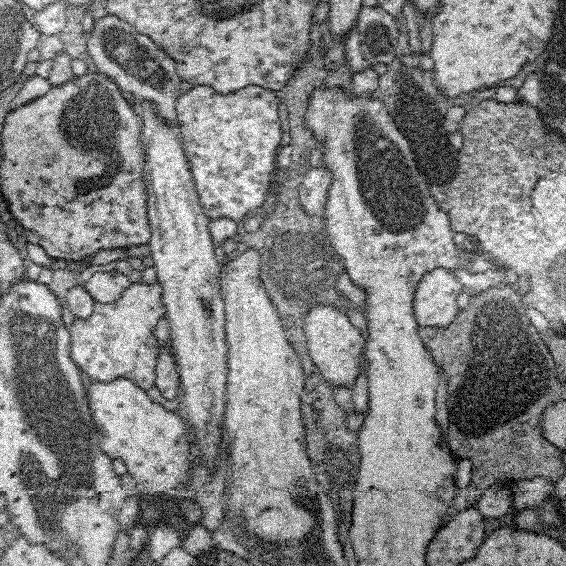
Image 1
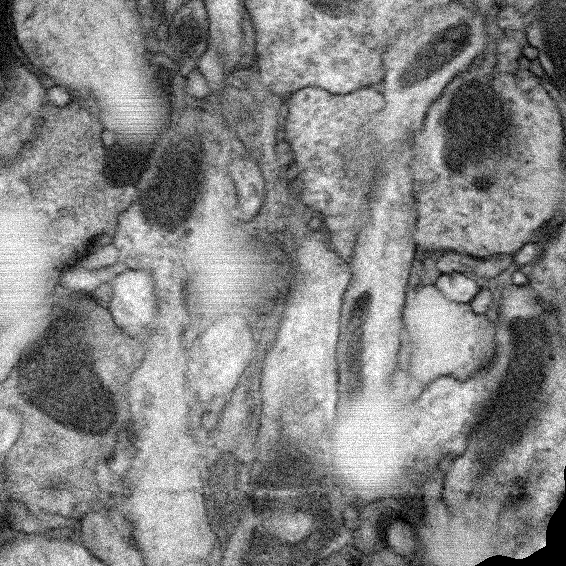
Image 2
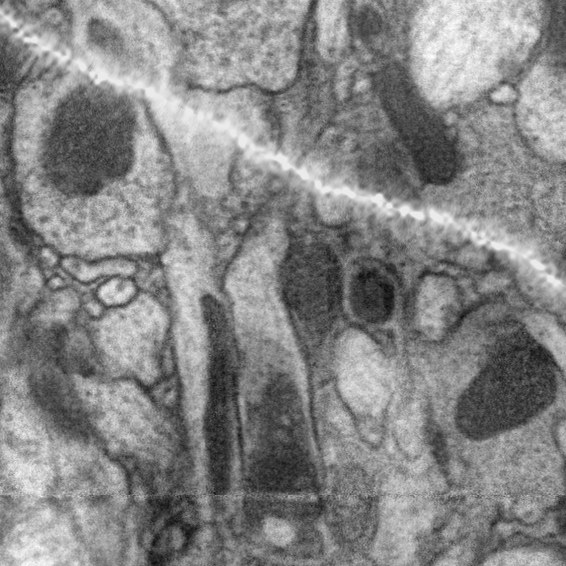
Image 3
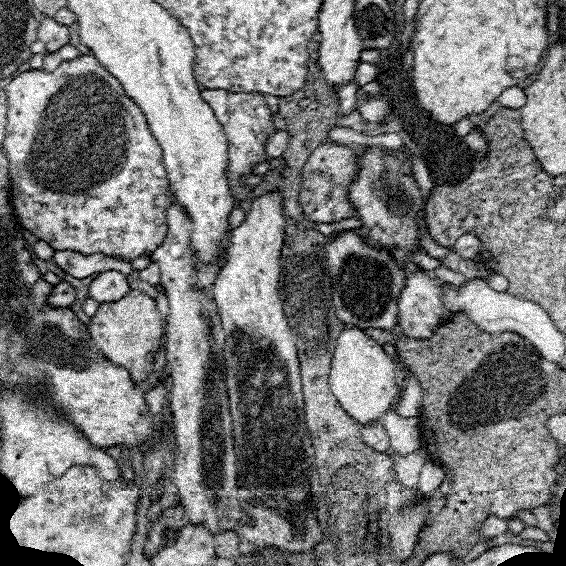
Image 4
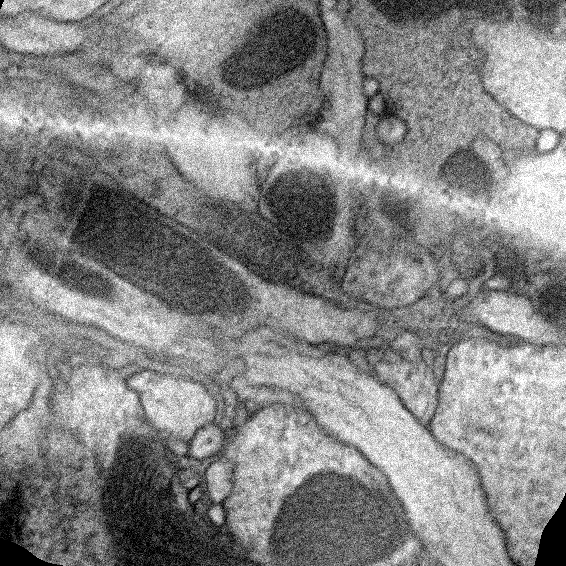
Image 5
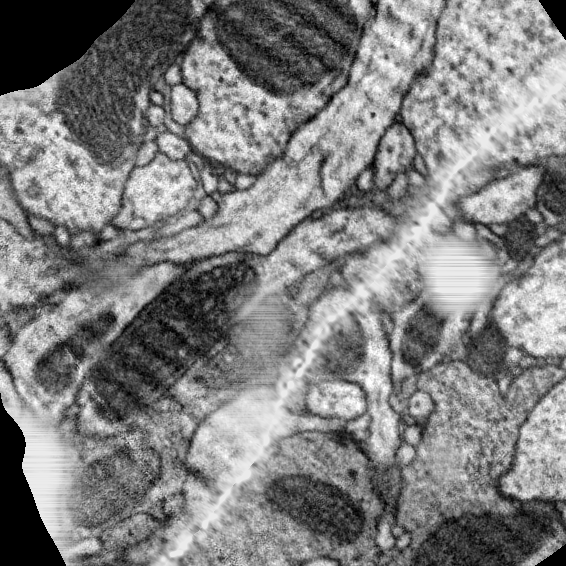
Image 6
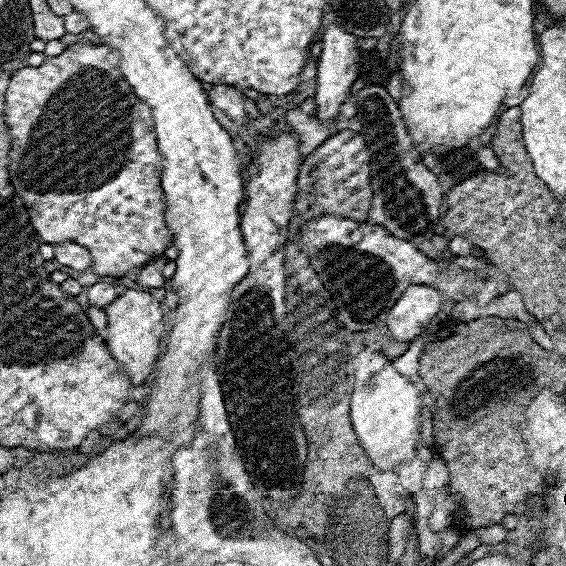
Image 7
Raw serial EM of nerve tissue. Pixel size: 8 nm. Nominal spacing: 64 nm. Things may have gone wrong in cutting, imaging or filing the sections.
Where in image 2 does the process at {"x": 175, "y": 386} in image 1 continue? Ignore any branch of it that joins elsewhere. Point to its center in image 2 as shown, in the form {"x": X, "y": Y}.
{"x": 400, "y": 376}

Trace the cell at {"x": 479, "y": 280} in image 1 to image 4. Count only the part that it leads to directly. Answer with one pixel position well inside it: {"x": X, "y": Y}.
{"x": 425, "y": 262}

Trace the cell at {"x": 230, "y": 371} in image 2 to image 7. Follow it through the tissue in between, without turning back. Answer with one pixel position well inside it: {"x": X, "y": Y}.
{"x": 385, "y": 407}

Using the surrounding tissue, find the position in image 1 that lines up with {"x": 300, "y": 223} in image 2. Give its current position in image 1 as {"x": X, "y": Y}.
{"x": 265, "y": 223}

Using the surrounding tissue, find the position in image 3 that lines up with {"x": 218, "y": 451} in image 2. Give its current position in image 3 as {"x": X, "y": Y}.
{"x": 355, "y": 455}

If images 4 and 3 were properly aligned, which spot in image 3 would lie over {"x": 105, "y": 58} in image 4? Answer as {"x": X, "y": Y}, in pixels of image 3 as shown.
{"x": 95, "y": 59}

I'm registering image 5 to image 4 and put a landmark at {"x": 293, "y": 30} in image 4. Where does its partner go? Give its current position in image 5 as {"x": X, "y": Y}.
{"x": 514, "y": 366}

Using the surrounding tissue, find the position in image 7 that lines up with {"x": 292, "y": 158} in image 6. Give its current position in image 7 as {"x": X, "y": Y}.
{"x": 181, "y": 197}

